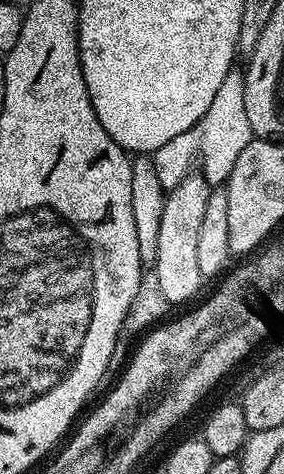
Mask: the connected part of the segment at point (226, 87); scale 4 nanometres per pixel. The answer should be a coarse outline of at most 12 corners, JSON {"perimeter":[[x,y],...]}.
{"perimeter":[[233,64],[210,108],[152,152],[165,191],[196,167],[227,183],[254,140],[244,71]]}

